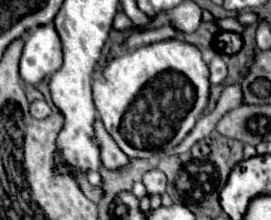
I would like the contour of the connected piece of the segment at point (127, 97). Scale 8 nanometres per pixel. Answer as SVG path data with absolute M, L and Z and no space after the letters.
M182 39L156 41L134 51L112 59L102 75L94 81L94 105L104 121L106 131L112 135L116 145L130 157L142 159L146 151L170 151L192 131L198 117L204 113L210 99L210 81L208 65L202 59L202 53L196 45Z

